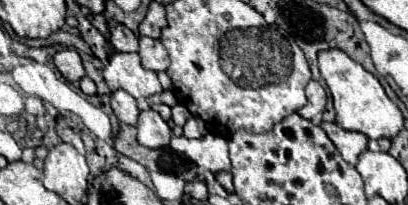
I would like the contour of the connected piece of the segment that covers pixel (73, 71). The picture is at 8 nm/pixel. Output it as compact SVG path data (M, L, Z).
M65 48L61 52L55 54L53 58L57 70L69 80L69 82L79 82L83 76L85 76L85 68L83 68L83 62L81 62L81 56L77 50L73 48Z

